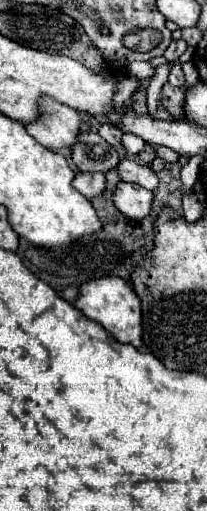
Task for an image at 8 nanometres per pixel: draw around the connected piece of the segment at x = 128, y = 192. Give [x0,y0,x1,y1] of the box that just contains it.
[113,183,153,221]

